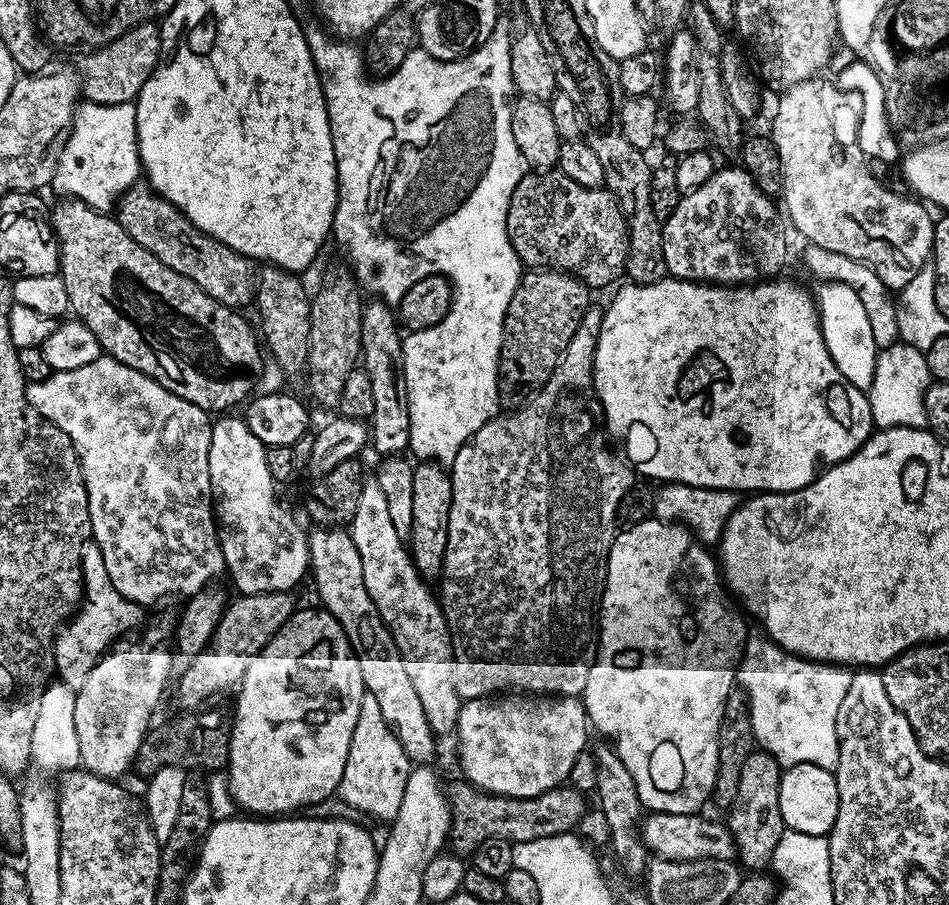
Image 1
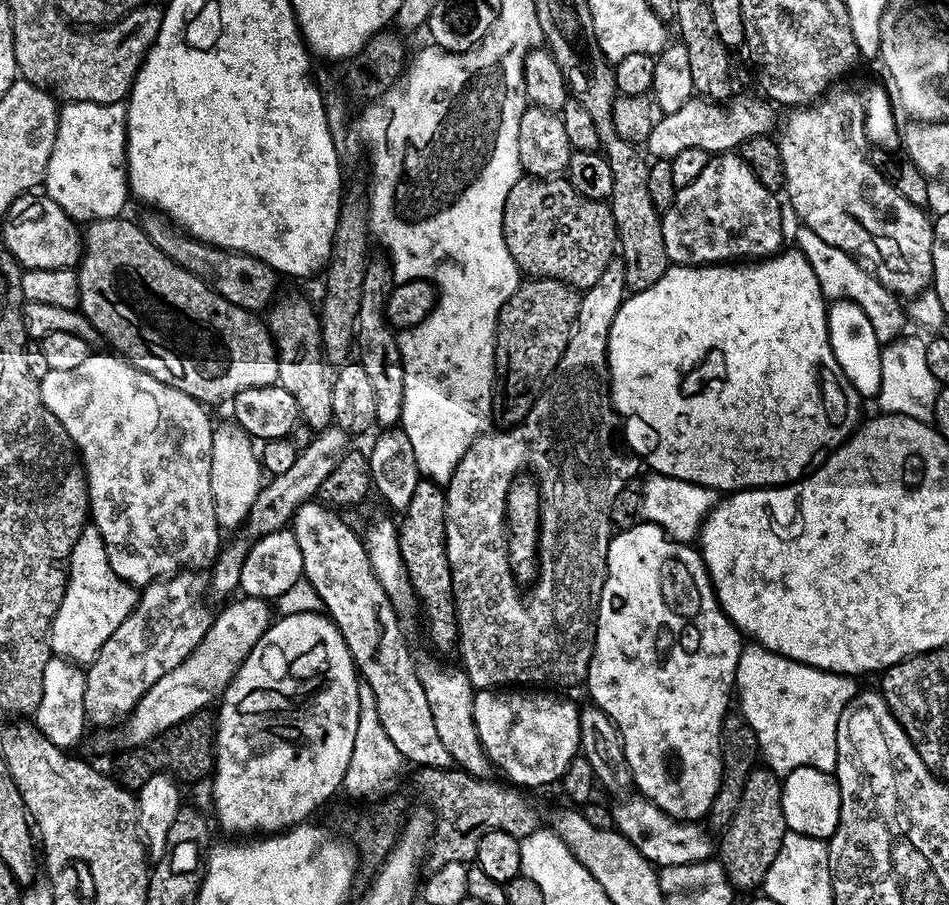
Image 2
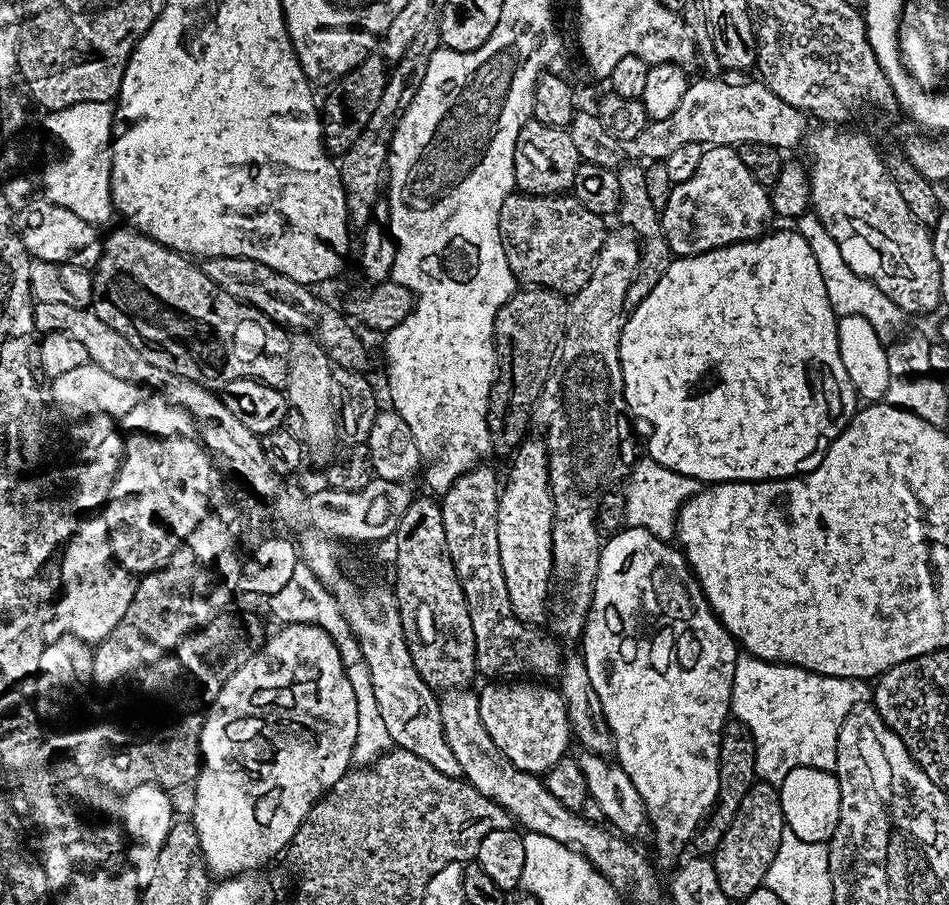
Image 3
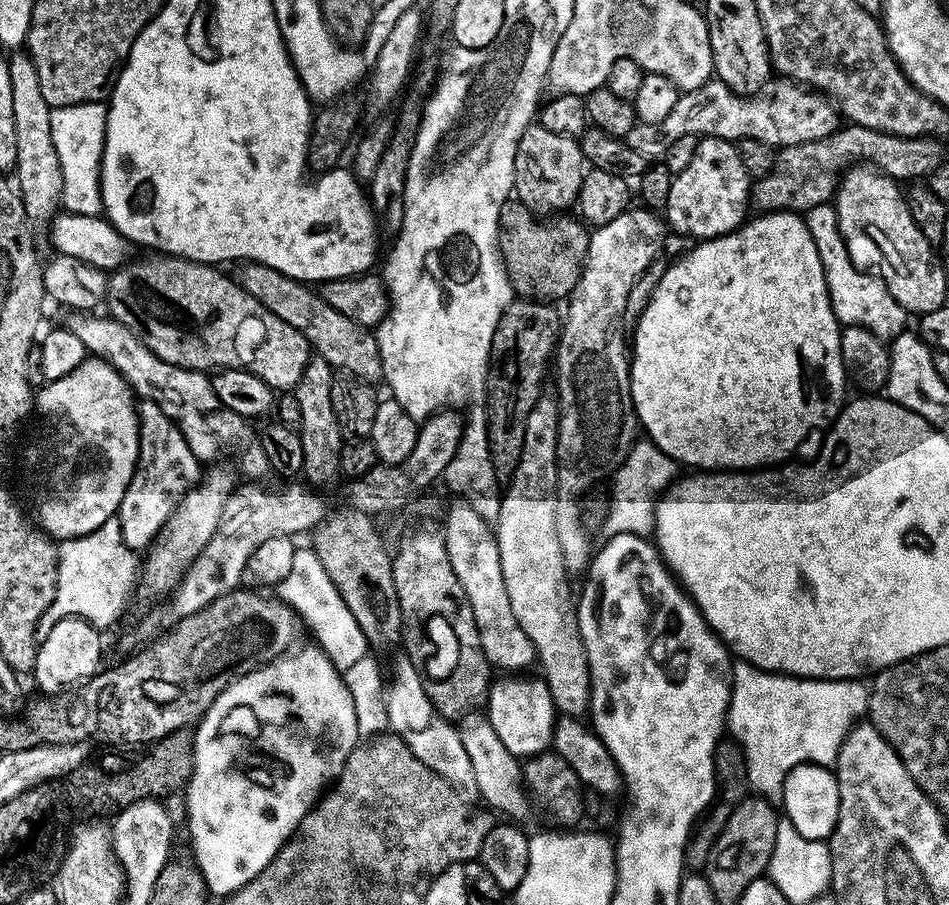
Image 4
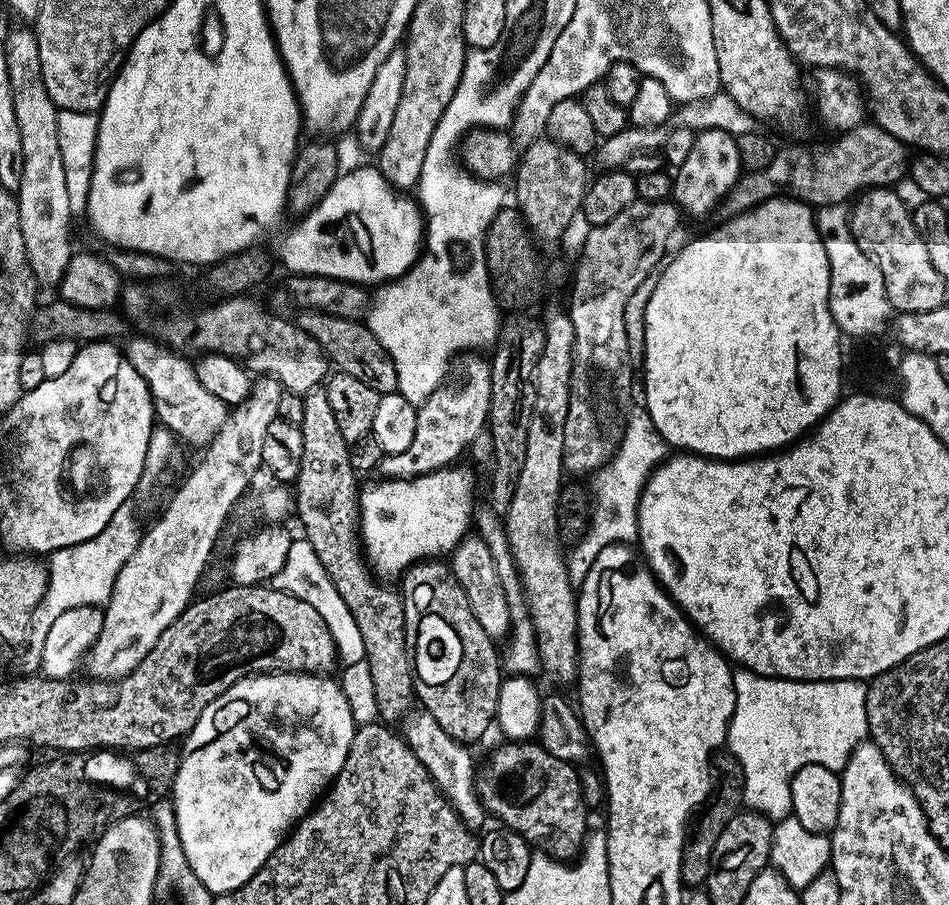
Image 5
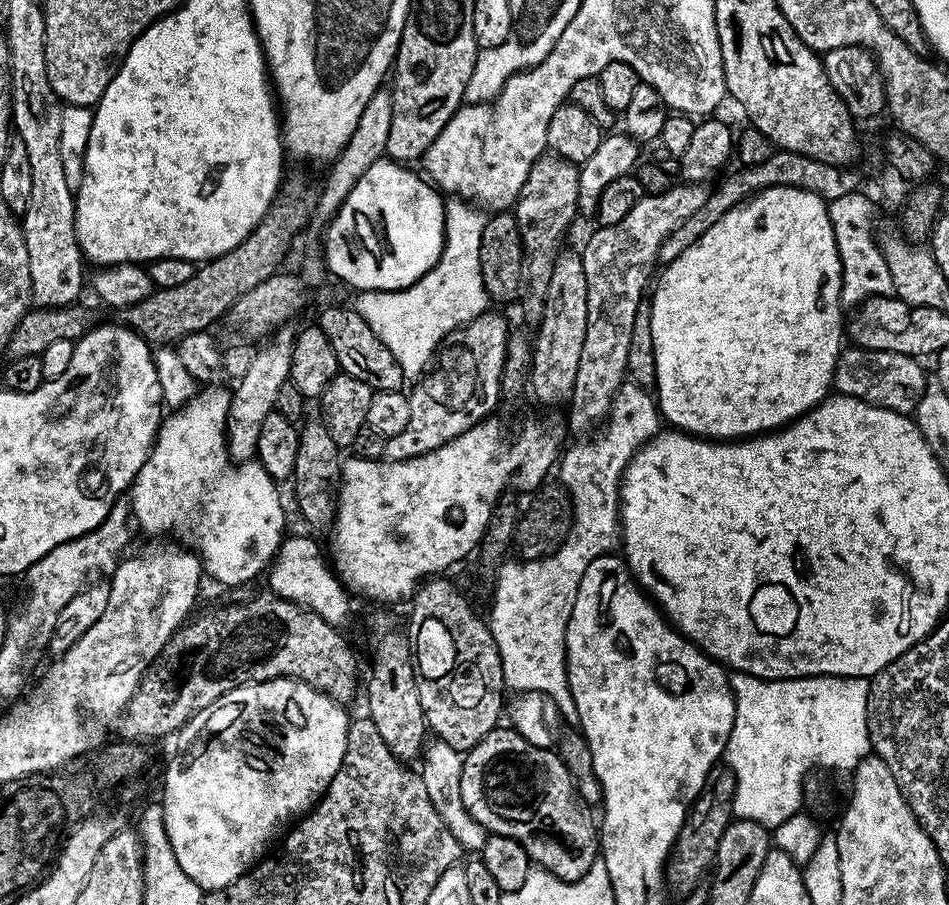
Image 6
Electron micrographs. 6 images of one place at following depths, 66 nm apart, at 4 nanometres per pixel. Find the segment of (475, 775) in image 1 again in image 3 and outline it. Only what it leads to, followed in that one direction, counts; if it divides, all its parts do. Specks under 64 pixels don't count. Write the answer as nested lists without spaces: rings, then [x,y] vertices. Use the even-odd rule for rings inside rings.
[[[488,682],[484,689],[479,689],[480,713],[482,726],[486,726],[486,734],[494,738],[494,746],[502,750],[502,754],[518,770],[547,774],[561,758],[569,755],[568,740],[573,739],[572,727],[566,714],[566,702],[562,698],[559,687],[547,688],[544,682]]]

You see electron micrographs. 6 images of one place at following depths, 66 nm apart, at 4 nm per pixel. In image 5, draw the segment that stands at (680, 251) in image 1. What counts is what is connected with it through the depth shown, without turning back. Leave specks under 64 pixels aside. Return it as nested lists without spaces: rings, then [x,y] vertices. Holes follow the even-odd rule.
[[[702,130],[696,133],[694,147],[686,162],[675,169],[672,176],[672,195],[681,213],[692,216],[704,216],[717,211],[717,205],[740,179],[742,169],[738,154],[738,142],[726,130]]]

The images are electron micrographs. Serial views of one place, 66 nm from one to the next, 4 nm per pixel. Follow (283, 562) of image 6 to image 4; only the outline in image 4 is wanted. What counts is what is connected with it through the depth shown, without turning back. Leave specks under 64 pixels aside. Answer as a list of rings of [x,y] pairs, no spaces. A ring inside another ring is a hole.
[[[297,547],[290,564],[290,573],[274,586],[274,592],[277,599],[290,605],[298,614],[302,614],[307,629],[309,626],[317,637],[315,643],[323,649],[340,673],[343,674],[369,653],[370,645],[355,621],[354,614],[347,609],[346,602],[343,602],[337,588],[327,577],[326,570],[323,570],[311,547]]]

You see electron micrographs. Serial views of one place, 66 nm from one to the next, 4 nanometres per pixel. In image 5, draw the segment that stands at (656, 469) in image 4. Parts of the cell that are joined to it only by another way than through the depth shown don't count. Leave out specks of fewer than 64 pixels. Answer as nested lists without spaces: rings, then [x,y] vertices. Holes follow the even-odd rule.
[[[629,411],[628,424],[624,428],[624,437],[611,460],[591,473],[591,519],[588,529],[580,541],[571,545],[567,553],[568,578],[573,586],[579,586],[586,574],[590,574],[590,566],[594,566],[594,558],[606,550],[611,544],[631,545],[638,537],[638,506],[644,484],[653,470],[663,464],[670,449],[658,434],[654,422],[647,411]]]

